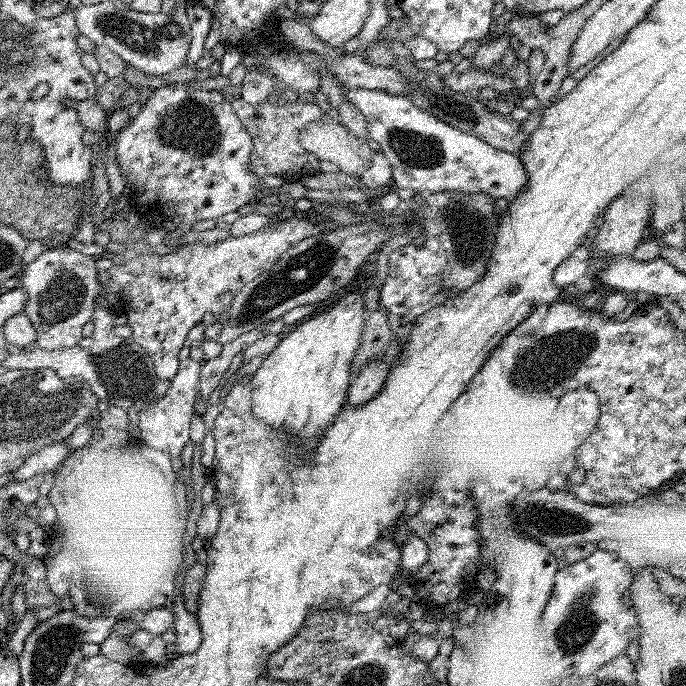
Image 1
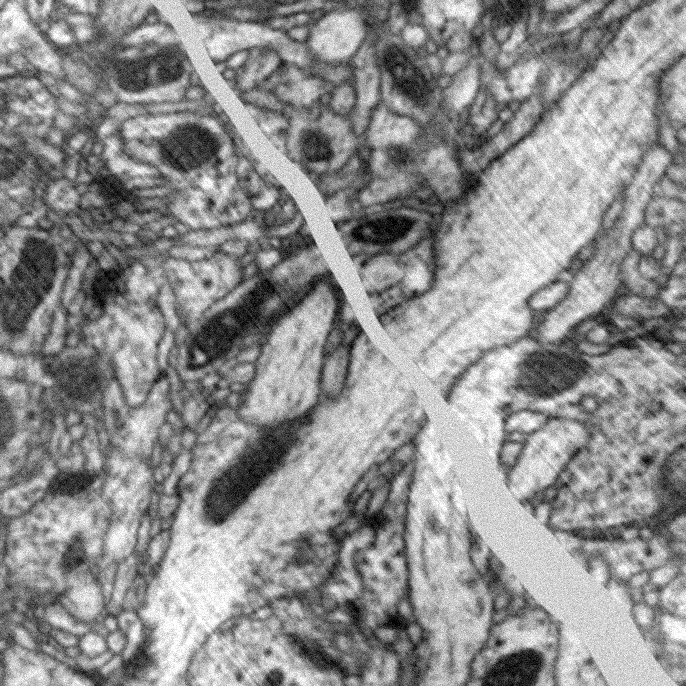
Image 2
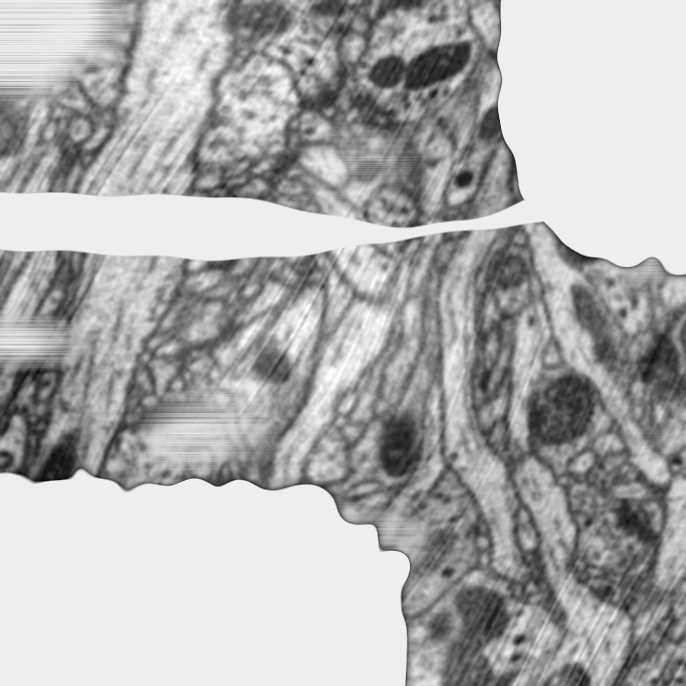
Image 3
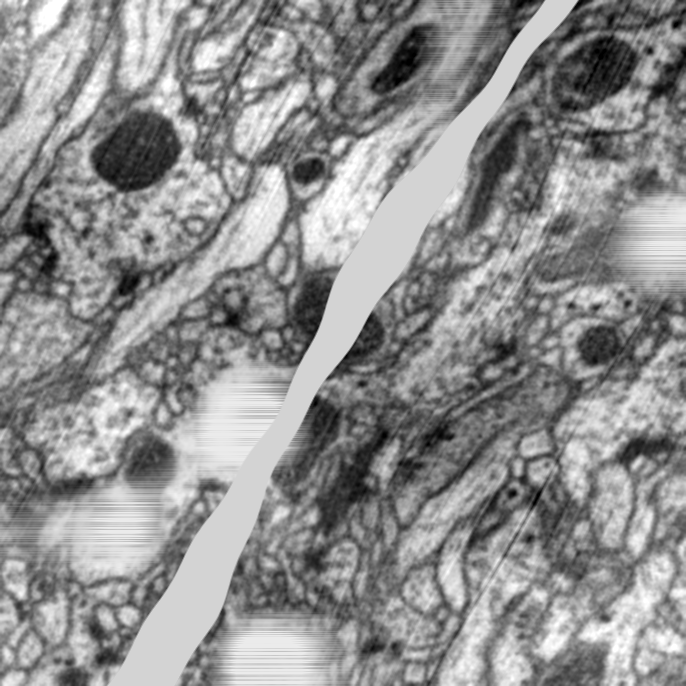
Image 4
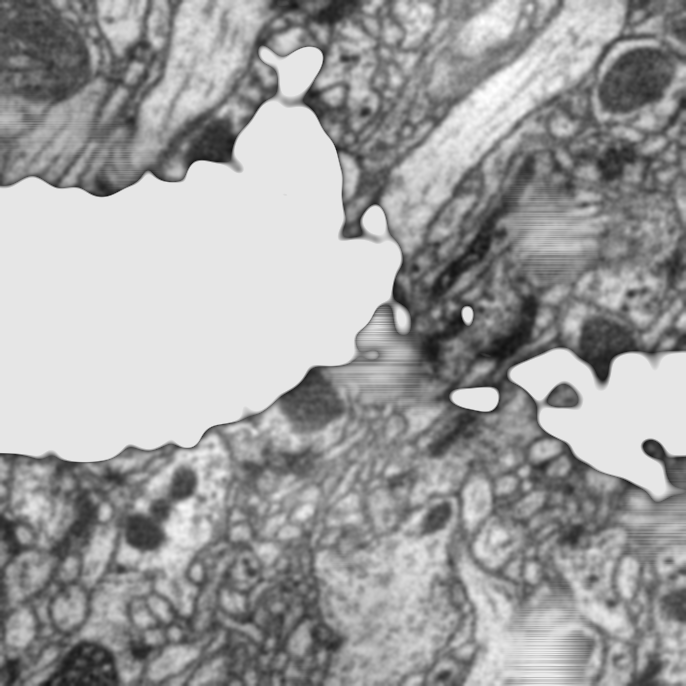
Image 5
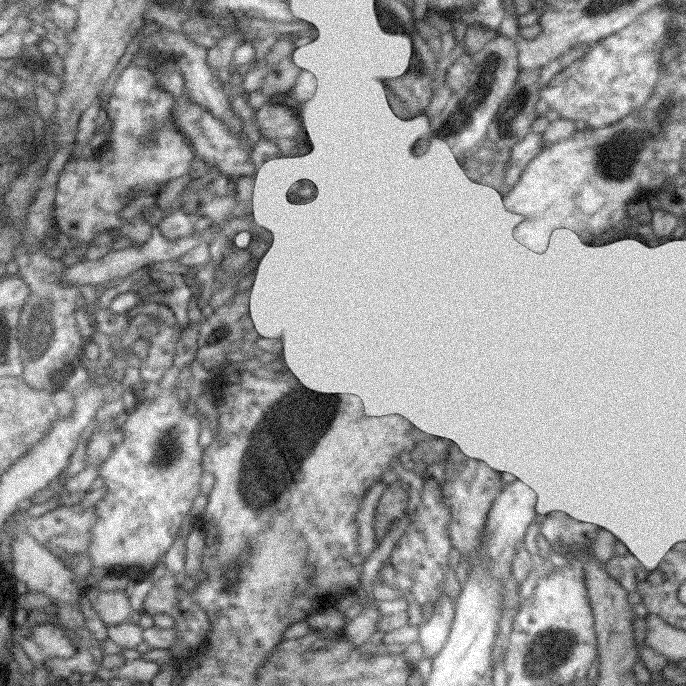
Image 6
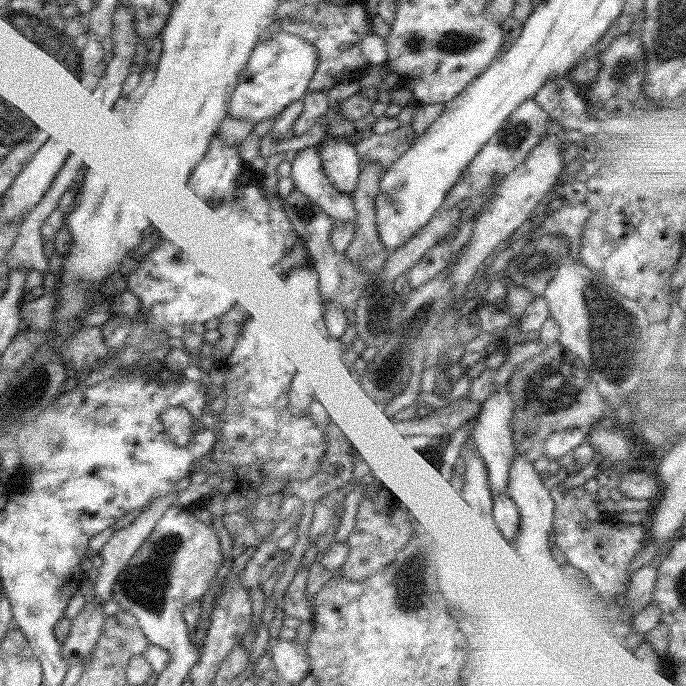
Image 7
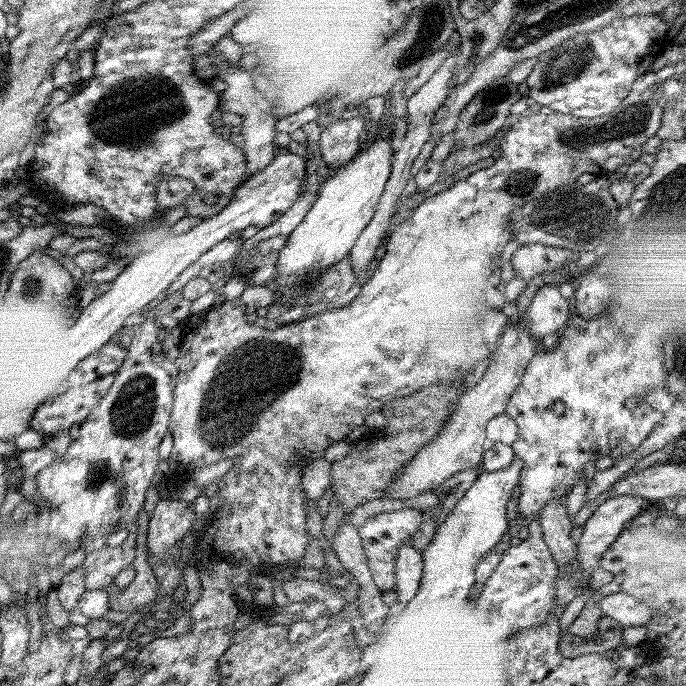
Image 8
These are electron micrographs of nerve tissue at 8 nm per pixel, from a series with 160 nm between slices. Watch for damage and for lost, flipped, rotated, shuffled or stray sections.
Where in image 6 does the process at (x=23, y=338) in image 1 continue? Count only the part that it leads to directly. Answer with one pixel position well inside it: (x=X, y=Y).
(x=8, y=293)

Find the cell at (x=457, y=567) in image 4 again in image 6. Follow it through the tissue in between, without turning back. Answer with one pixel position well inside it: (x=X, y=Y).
(x=433, y=635)

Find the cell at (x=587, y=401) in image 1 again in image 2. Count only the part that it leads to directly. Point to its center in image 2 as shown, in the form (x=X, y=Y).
(x=548, y=450)

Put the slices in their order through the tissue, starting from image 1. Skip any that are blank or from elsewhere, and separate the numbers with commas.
1, 2, 6, 8, 4, 5, 7, 3

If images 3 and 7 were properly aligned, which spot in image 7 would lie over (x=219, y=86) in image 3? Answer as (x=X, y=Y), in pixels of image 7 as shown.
(x=244, y=54)

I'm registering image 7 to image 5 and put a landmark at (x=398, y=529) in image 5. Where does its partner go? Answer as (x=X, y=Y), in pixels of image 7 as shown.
(x=391, y=561)

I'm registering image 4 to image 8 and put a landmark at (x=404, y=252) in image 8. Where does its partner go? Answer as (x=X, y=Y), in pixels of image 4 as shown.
(x=443, y=307)

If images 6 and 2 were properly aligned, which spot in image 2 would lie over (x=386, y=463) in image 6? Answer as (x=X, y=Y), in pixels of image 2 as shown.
(x=357, y=471)

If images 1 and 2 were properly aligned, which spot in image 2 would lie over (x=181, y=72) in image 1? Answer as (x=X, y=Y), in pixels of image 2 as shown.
(x=166, y=94)

